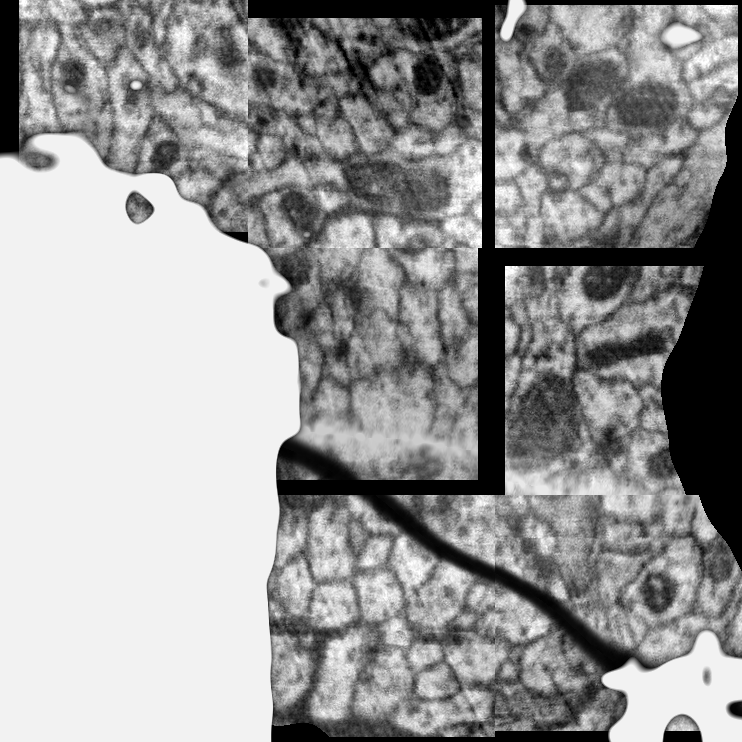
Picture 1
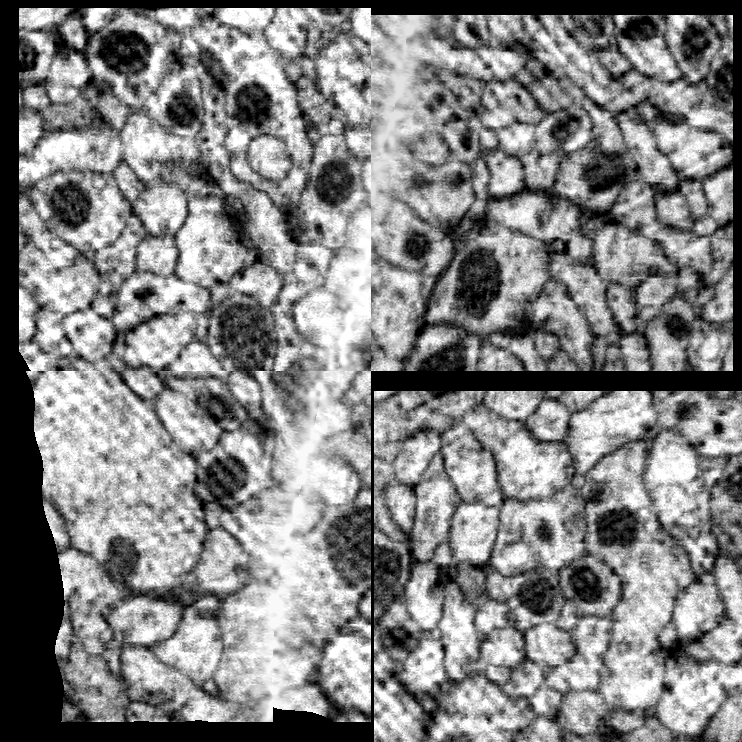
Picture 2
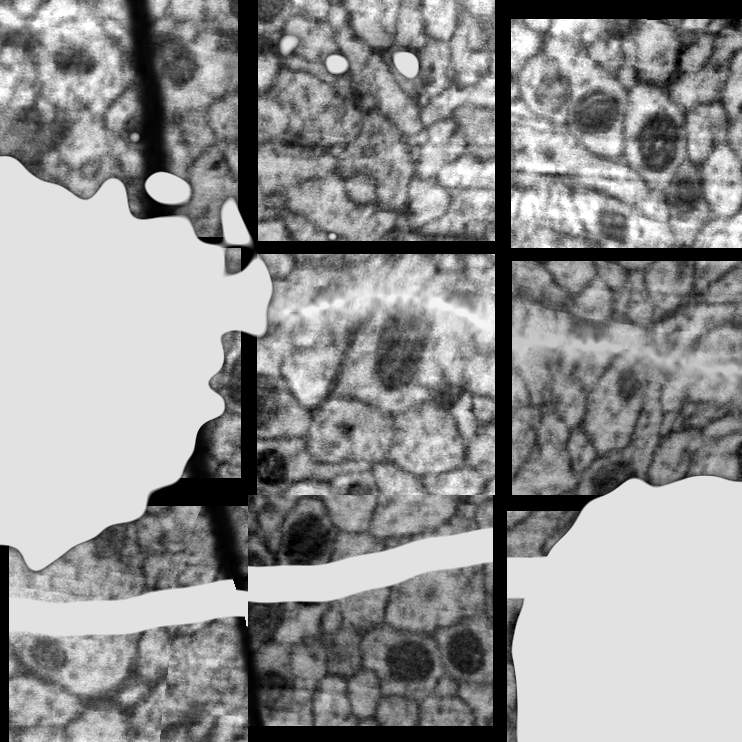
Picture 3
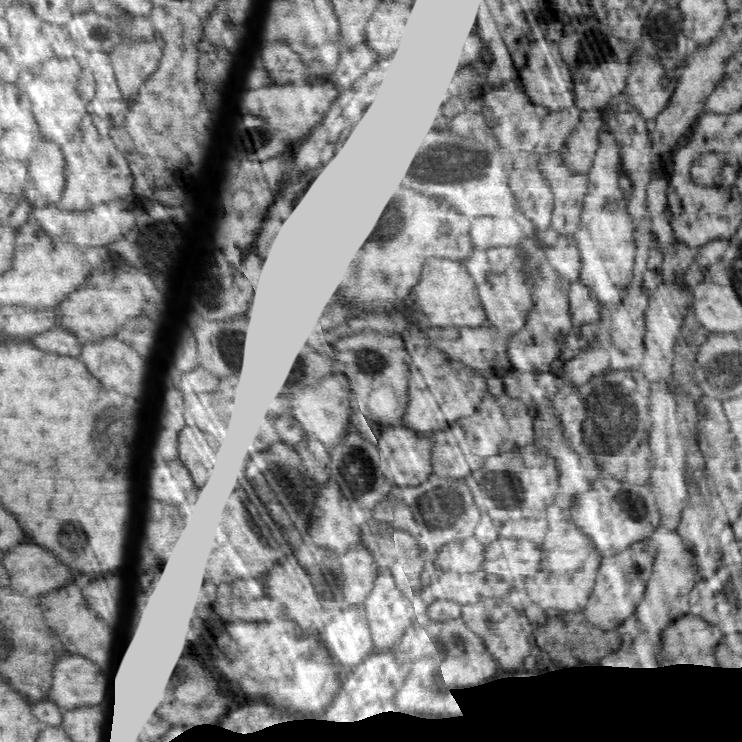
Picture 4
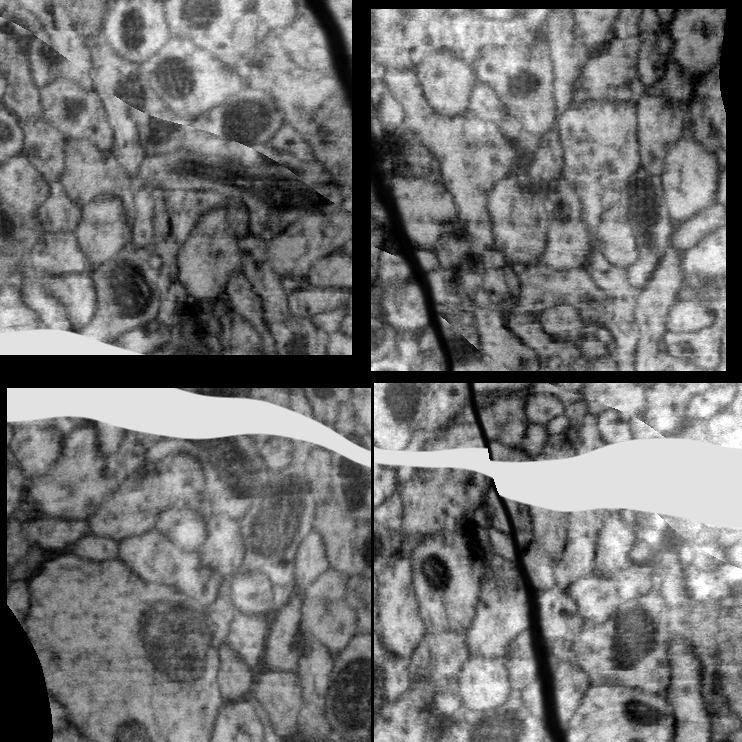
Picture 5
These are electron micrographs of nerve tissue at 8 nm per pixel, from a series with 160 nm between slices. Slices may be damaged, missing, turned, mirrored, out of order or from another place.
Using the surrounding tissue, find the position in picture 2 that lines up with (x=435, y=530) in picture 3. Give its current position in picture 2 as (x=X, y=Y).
(x=548, y=501)

